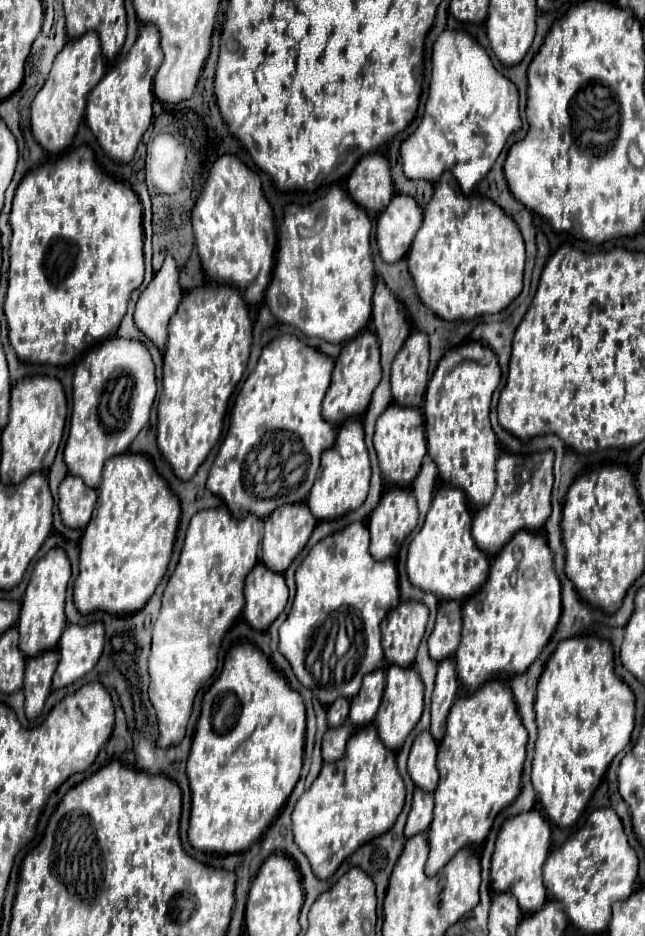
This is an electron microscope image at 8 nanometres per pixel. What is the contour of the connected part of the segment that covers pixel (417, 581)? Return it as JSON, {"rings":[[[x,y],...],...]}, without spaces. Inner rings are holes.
{"rings":[[[441,487],[431,503],[423,529],[413,537],[407,557],[407,575],[411,585],[439,599],[463,603],[475,595],[489,575],[489,559],[469,535],[471,511],[465,493],[457,487]]]}

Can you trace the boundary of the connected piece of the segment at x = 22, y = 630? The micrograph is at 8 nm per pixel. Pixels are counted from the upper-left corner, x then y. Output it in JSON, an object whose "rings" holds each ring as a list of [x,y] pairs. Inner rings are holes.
{"rings":[[[51,549],[43,559],[39,559],[33,567],[31,581],[21,601],[21,617],[19,617],[19,647],[27,657],[41,655],[41,651],[57,649],[59,637],[67,625],[63,605],[65,605],[65,589],[71,577],[71,563],[63,549]]]}

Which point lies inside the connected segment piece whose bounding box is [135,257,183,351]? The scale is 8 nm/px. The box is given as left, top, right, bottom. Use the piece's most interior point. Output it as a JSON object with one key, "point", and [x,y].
{"point":[160,300]}

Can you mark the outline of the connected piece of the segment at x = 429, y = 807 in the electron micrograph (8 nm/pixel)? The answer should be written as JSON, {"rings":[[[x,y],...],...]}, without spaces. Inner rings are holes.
{"rings":[[[415,789],[413,807],[405,825],[405,837],[413,837],[417,833],[427,833],[433,819],[433,795],[421,789]]]}

